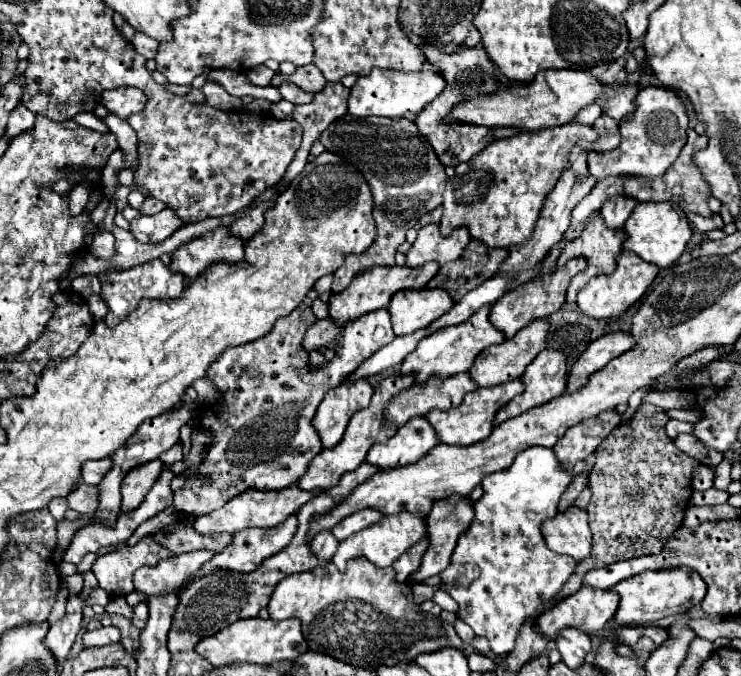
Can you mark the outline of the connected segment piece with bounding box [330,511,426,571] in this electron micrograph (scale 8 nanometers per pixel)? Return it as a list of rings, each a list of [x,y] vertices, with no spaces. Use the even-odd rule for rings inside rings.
[[[402,511],[400,515],[390,515],[390,517],[382,517],[380,523],[358,531],[356,535],[350,535],[344,543],[338,545],[336,555],[330,559],[340,571],[344,571],[346,561],[356,557],[356,555],[364,555],[370,563],[378,565],[378,567],[390,567],[404,551],[408,551],[414,543],[418,543],[422,537],[426,535],[426,525],[424,525],[424,517],[420,515],[412,515],[408,511]]]

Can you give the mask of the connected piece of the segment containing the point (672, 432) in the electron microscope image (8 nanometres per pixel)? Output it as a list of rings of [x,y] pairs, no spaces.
[[[670,419],[668,427],[666,427],[670,439],[676,439],[680,433],[692,433],[692,429],[694,429],[692,423],[682,423],[682,421],[676,421],[676,419]]]

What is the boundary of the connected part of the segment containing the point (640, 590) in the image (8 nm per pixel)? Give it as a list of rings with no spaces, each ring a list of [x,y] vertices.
[[[688,567],[660,569],[660,571],[642,571],[630,579],[624,579],[612,587],[620,595],[620,607],[616,611],[618,625],[642,625],[658,621],[672,615],[682,615],[690,607],[698,605],[706,595],[706,583],[700,575]]]

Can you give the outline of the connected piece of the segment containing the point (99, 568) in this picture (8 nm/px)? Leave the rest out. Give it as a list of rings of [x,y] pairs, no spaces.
[[[146,535],[134,547],[122,547],[114,553],[100,555],[92,567],[92,573],[96,575],[98,585],[110,597],[126,597],[134,591],[132,575],[136,569],[144,565],[156,565],[168,557],[172,557],[172,553]]]

